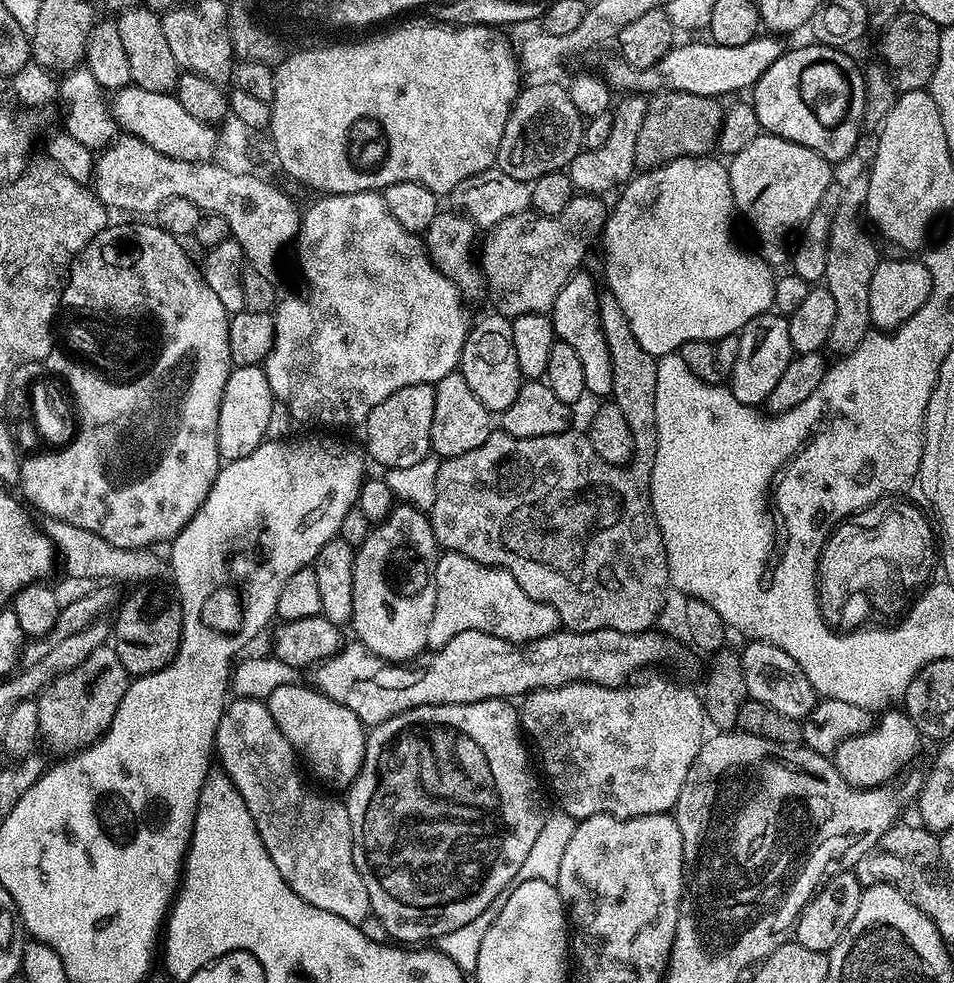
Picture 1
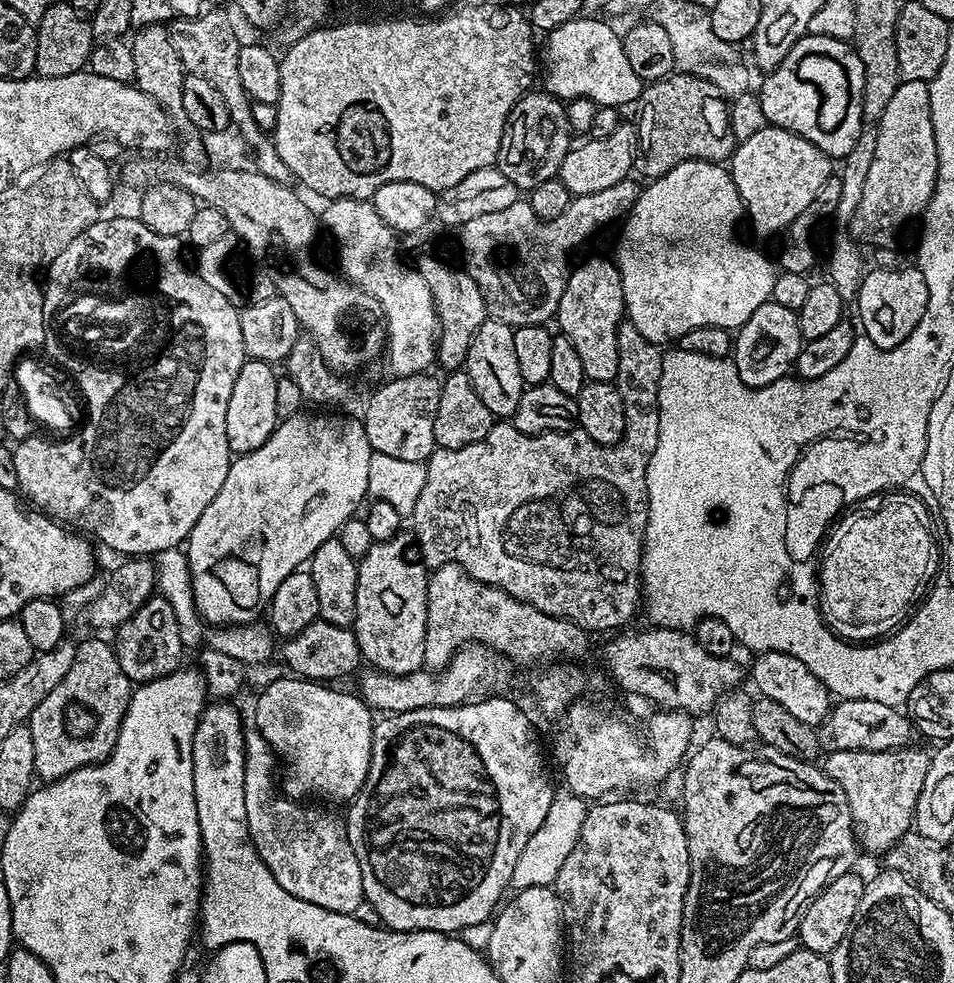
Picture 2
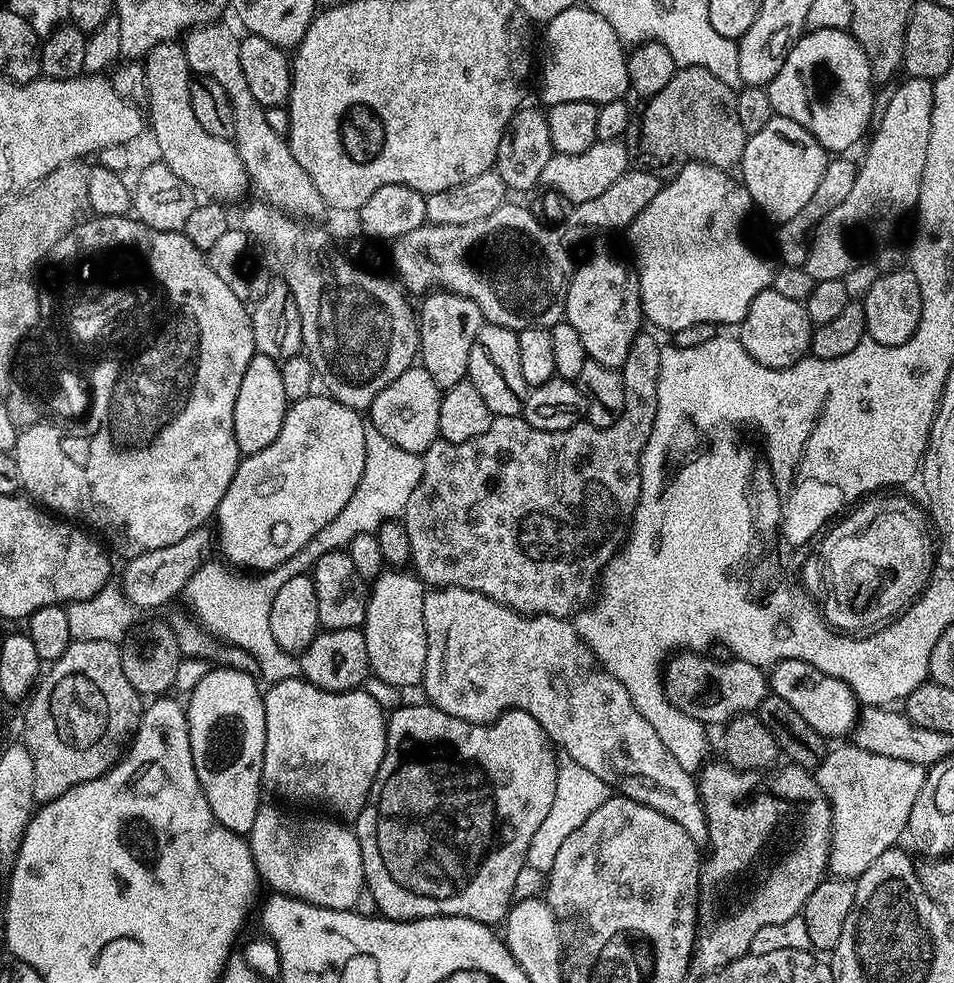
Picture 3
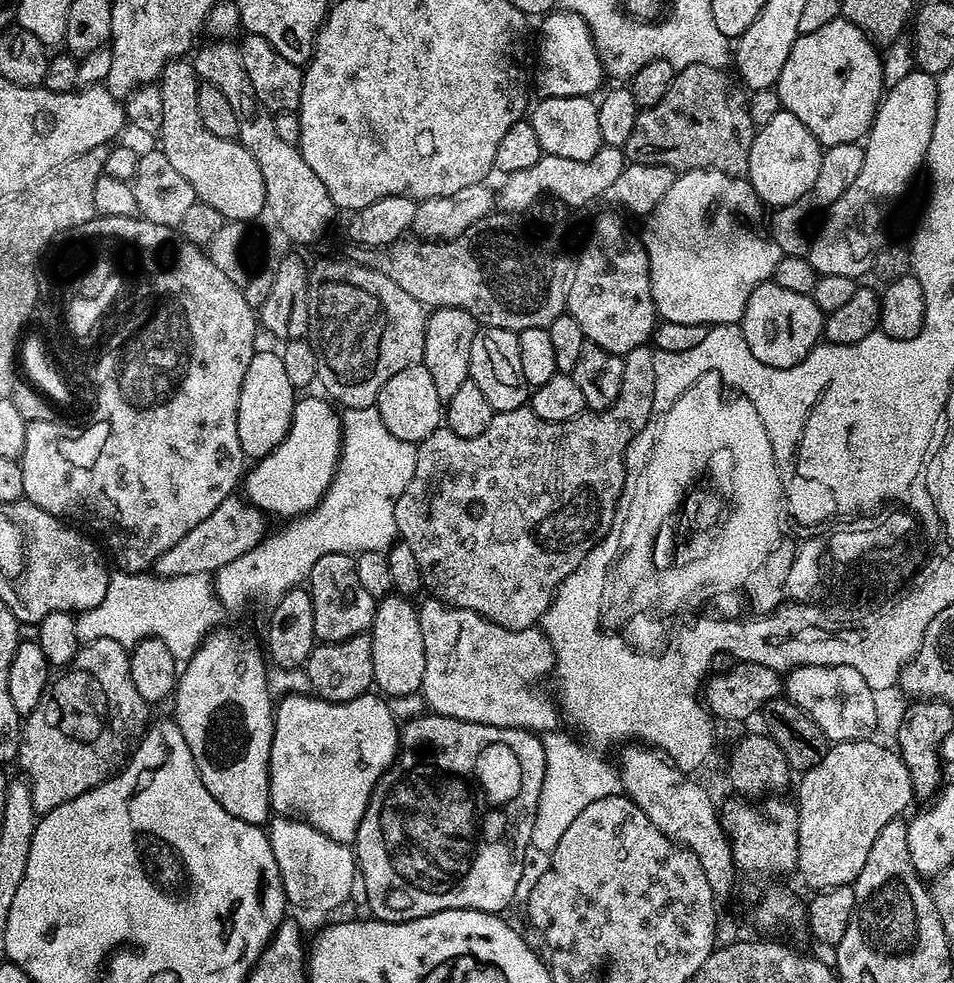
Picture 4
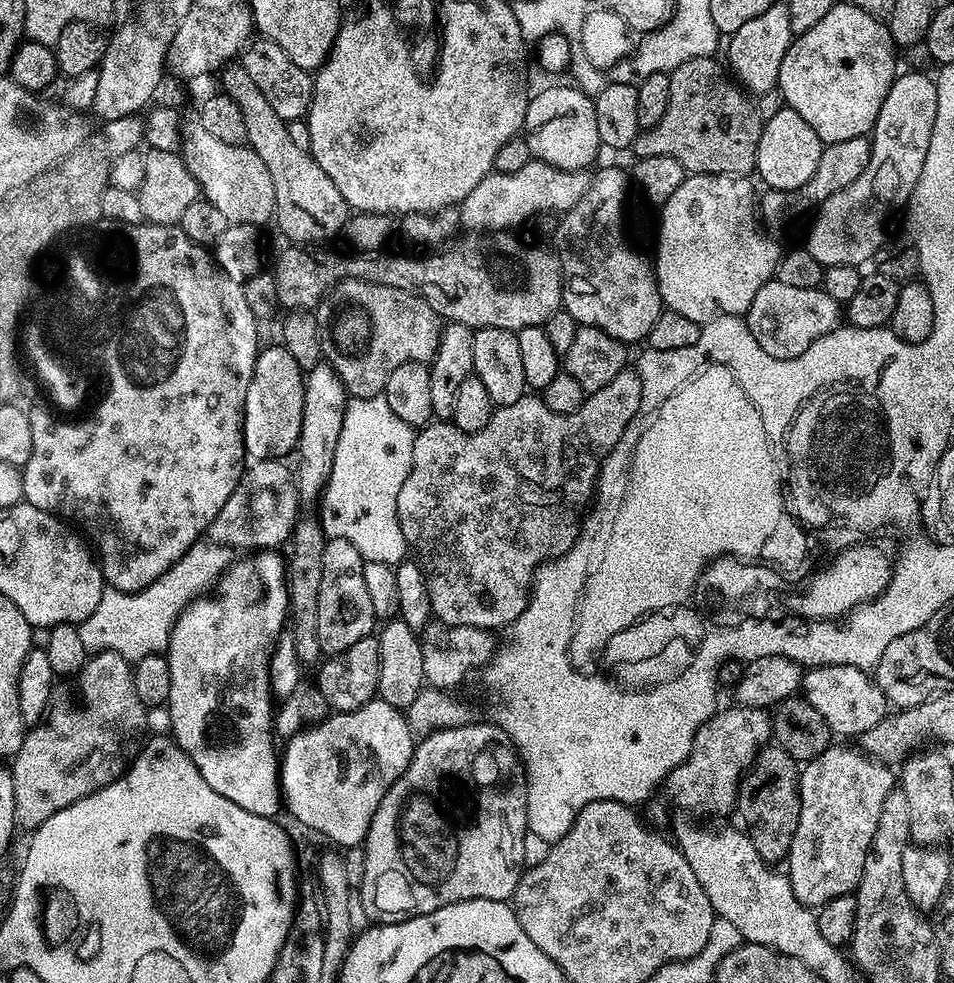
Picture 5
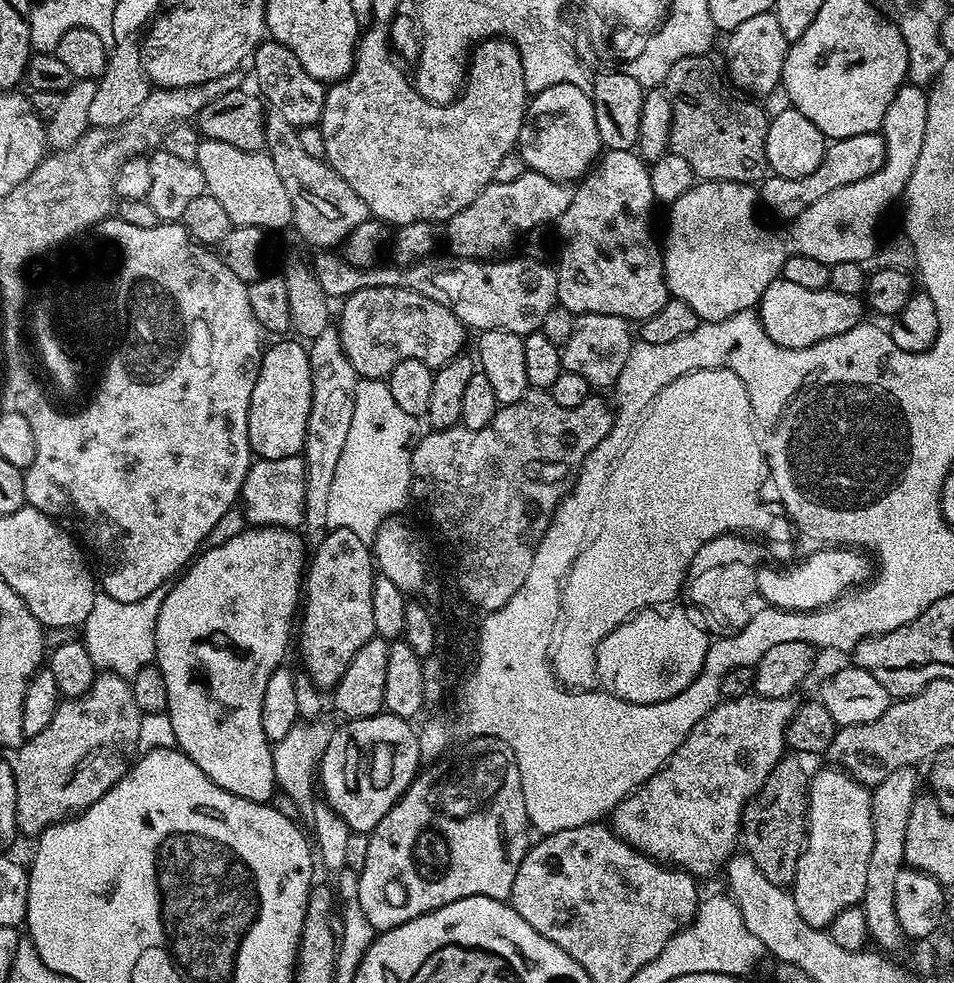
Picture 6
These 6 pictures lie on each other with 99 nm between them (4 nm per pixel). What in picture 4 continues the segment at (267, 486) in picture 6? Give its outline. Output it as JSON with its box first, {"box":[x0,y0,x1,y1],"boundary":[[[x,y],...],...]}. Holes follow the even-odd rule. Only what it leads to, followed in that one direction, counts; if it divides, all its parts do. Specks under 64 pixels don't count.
{"box":[154,494,266,578],"boundary":[[[236,494],[226,497],[222,506],[218,506],[214,514],[210,514],[210,518],[202,518],[202,522],[198,522],[198,526],[194,526],[194,530],[190,530],[186,538],[178,538],[178,542],[174,542],[174,546],[170,546],[166,554],[157,558],[154,565],[155,575],[171,578],[199,572],[214,574],[219,568],[226,566],[226,562],[242,558],[242,554],[254,550],[254,546],[258,546],[265,539],[264,520],[266,521],[265,513],[248,503],[247,499]]]}

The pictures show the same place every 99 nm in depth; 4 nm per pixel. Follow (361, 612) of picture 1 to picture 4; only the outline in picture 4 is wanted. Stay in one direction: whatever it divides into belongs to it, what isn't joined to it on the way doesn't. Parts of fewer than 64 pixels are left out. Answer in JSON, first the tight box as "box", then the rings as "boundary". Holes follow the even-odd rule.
{"box":[370,594,426,697],"boundary":[[[393,594],[376,606],[370,635],[374,650],[373,685],[385,697],[420,692],[422,674],[426,674],[426,648],[422,646],[422,626],[417,605],[407,596]]]}

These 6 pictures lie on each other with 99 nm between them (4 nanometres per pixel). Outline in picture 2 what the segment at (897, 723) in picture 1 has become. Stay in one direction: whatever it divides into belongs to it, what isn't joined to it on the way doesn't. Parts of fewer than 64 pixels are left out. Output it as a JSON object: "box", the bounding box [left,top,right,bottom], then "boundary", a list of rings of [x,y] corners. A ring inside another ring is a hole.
{"box":[822,746,931,854],"boundary":[[[907,746],[890,752],[866,750],[842,750],[829,752],[823,757],[822,767],[826,775],[834,778],[846,794],[855,835],[868,852],[887,854],[892,847],[910,832],[914,824],[916,803],[926,782],[926,770],[930,770],[931,755],[915,746]]]}

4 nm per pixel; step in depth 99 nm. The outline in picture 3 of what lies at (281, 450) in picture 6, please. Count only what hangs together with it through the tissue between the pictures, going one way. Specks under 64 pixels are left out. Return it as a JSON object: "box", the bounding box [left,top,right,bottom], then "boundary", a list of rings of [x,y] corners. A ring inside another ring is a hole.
{"box":[234,356,289,456],"boundary":[[[252,356],[246,374],[242,374],[242,386],[238,386],[238,402],[234,402],[234,438],[244,456],[266,450],[278,438],[289,403],[286,389],[282,387],[280,364],[270,356]]]}

